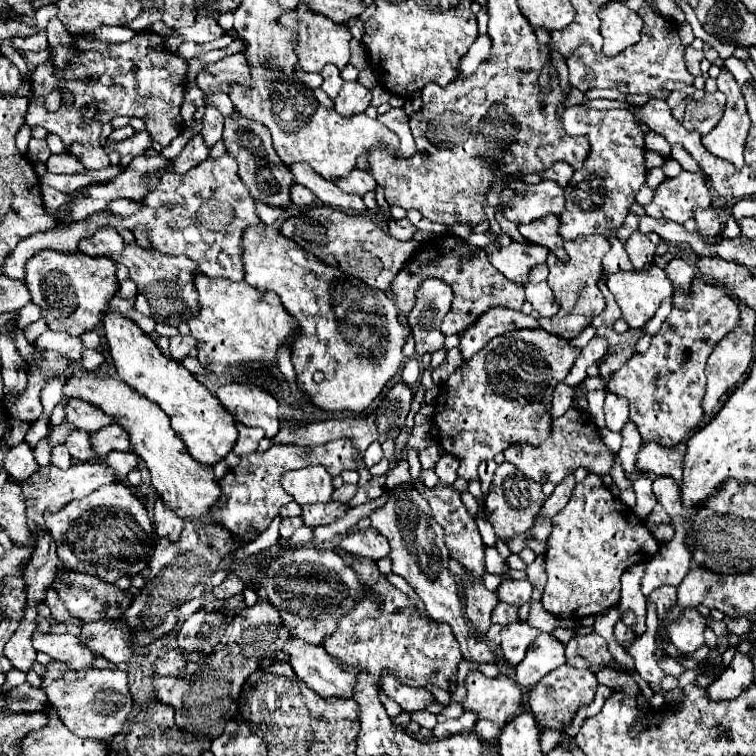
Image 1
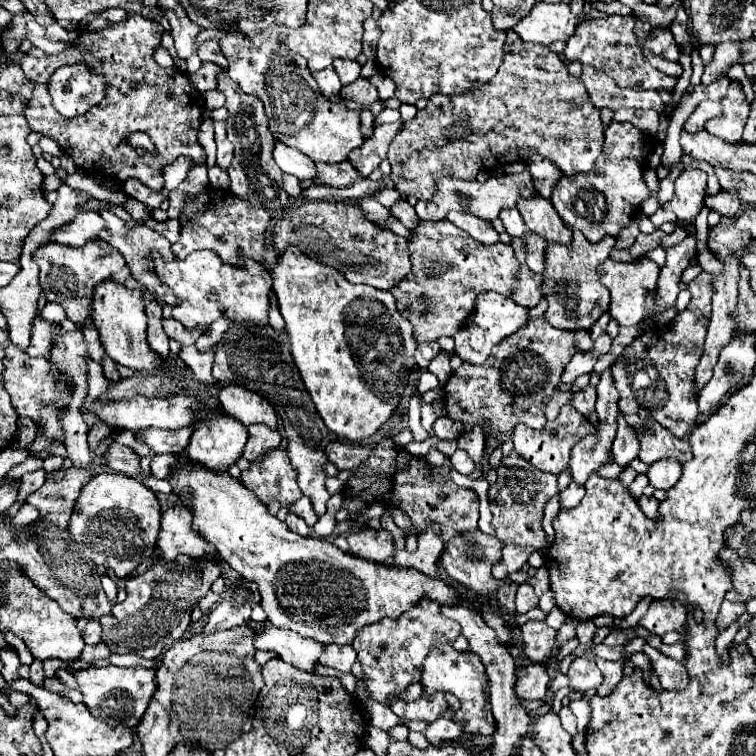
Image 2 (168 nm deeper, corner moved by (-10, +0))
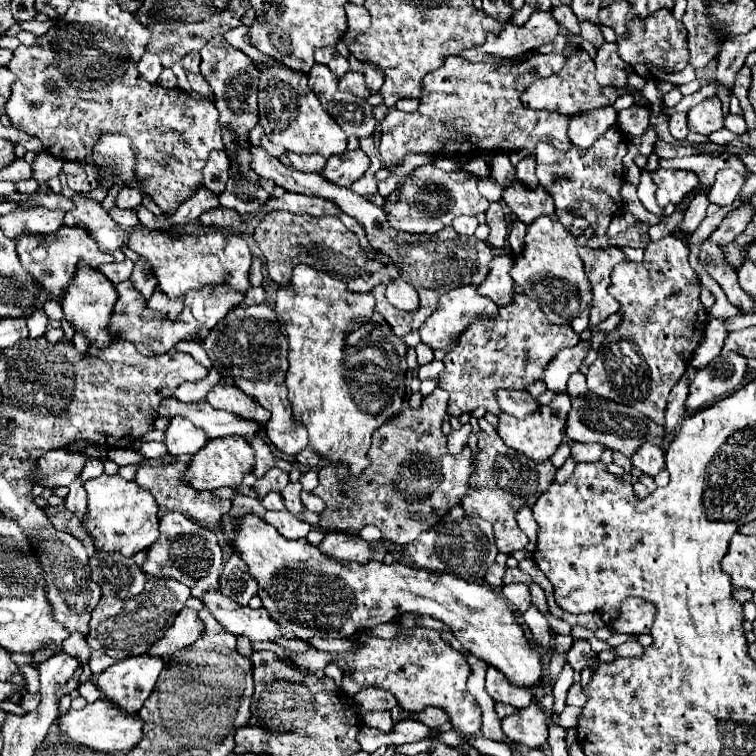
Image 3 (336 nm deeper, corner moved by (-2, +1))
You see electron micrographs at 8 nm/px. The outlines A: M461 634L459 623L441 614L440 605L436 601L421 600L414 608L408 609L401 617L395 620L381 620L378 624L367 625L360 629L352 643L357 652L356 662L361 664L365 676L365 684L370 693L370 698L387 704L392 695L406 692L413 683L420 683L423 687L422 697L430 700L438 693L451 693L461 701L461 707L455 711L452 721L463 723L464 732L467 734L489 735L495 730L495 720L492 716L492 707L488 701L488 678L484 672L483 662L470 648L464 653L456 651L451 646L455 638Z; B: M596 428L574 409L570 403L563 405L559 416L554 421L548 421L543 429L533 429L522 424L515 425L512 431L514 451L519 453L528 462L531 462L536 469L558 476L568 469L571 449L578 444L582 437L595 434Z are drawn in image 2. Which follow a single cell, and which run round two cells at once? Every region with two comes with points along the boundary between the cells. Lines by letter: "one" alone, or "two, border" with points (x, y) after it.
A: two, border (450, 644), (448, 642), (435, 643), (429, 649), (421, 663), (418, 681)
B: one

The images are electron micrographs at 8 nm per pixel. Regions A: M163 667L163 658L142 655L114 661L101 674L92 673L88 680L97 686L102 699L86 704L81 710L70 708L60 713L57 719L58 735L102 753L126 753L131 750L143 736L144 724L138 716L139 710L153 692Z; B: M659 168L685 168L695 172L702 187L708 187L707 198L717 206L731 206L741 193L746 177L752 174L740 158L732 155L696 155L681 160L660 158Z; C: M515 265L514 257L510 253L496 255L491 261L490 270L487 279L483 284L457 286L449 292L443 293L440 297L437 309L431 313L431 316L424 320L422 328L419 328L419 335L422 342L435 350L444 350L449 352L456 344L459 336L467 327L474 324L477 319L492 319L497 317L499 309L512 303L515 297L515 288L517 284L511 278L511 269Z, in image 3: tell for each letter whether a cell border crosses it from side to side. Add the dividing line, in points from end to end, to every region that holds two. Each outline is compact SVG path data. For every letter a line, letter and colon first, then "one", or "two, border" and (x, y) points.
A: two, border (102, 699), (111, 701), (131, 715), (137, 714)
B: two, border (745, 177), (734, 169), (723, 168), (715, 175), (709, 188)
C: two, border (476, 285), (475, 288), (480, 294), (485, 295), (500, 306)

